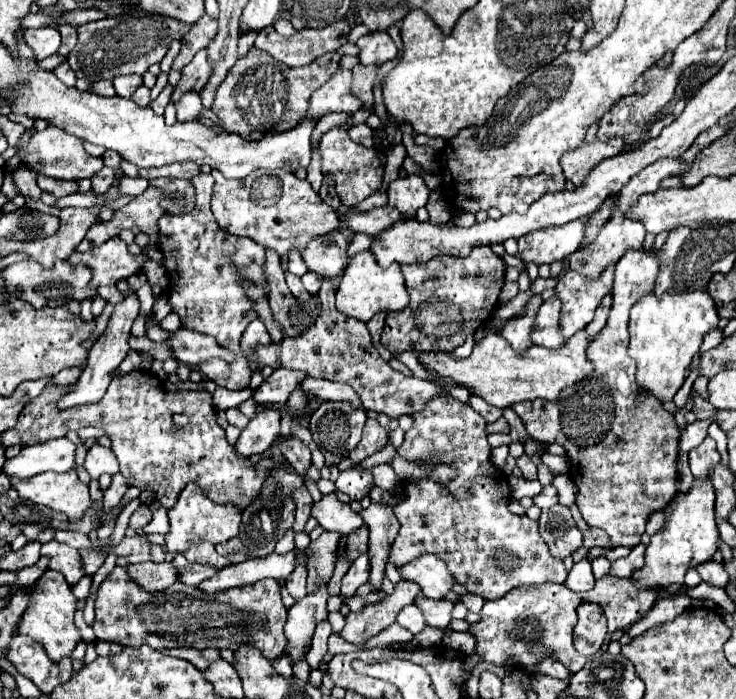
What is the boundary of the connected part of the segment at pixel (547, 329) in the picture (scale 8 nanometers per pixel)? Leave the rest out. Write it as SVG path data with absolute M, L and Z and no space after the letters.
M553 296L553 298L545 300L537 312L535 328L531 332L533 344L545 346L545 348L563 346L563 342L567 342L567 338L563 338L563 334L559 330L559 322L561 322L561 302L557 296Z

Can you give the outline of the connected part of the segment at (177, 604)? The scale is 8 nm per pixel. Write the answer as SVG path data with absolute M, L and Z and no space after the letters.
M115 566L109 578L99 586L97 600L95 600L95 622L93 630L97 640L107 642L119 642L123 646L141 646L149 644L151 648L215 648L215 650L237 650L239 646L247 644L253 648L259 648L261 654L267 660L275 660L283 656L287 638L283 634L283 626L287 620L287 608L281 602L281 586L275 578L259 580L251 586L241 586L235 590L225 590L223 594L207 594L199 590L197 586L187 586L181 580L177 580L167 590L161 590L159 594L147 594L133 578L129 578L127 570L121 566Z

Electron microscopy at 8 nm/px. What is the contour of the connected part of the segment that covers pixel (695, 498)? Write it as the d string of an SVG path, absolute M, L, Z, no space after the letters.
M695 478L689 492L679 492L669 506L663 510L665 524L663 528L651 536L651 542L645 552L645 566L633 574L641 588L661 588L667 594L677 594L683 586L683 576L687 568L699 566L713 558L719 544L719 530L715 524L715 488L711 486L711 478L705 480Z

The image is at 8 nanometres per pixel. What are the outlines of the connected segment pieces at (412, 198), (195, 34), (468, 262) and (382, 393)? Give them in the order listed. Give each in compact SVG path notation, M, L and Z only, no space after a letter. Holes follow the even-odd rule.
M409 174L403 178L397 178L389 184L387 188L387 196L389 196L389 206L397 208L401 214L415 214L417 208L427 204L431 190L427 188L427 184L423 182L423 178L419 174Z
M205 14L199 22L195 22L195 26L191 26L189 34L181 40L181 52L173 62L175 70L181 70L183 66L187 66L187 62L191 62L191 58L205 48L217 34L217 20L211 18L209 14Z
M485 246L475 248L469 258L439 256L425 264L447 264L447 266L427 268L423 272L423 274L441 274L443 286L435 294L431 294L429 300L421 302L417 310L407 306L405 310L387 316L385 328L381 332L381 344L391 354L401 354L407 350L451 352L459 344L463 344L469 334L473 334L481 324L485 324L492 317L495 306L499 302L507 265L501 257L491 252L491 248ZM437 294L447 294L447 296L437 296Z
M319 276L319 280L321 280L321 290L317 298L319 298L321 316L315 320L309 332L297 338L285 338L279 346L275 344L257 346L255 352L251 354L251 358L255 358L257 362L257 370L263 370L265 366L295 368L315 378L345 382L359 394L365 410L375 410L387 414L389 418L399 418L403 414L411 416L415 414L415 410L423 410L423 406L427 406L427 398L435 398L435 394L447 394L445 388L429 380L403 376L401 372L393 370L373 348L367 326L355 318L347 318L347 314L335 308L335 284L331 282L331 278Z

